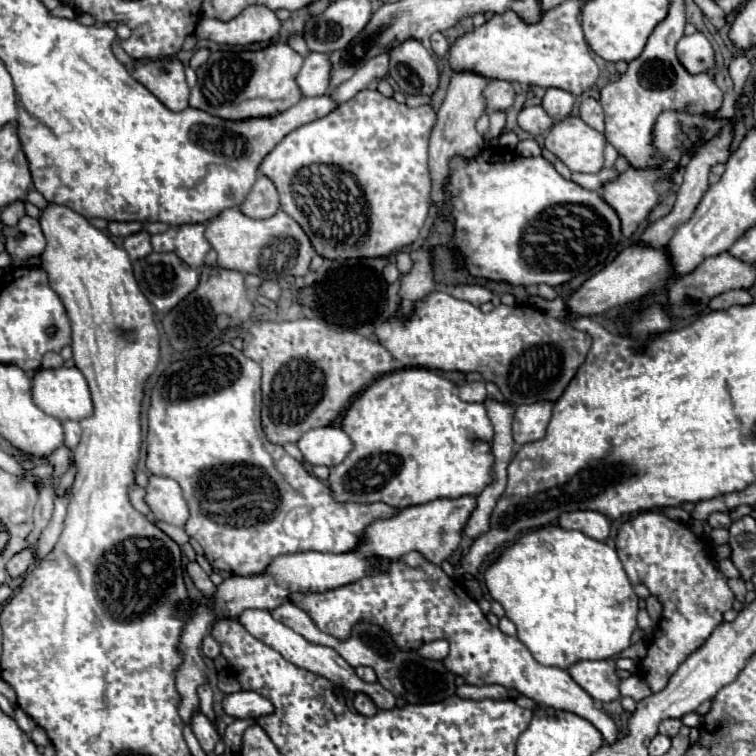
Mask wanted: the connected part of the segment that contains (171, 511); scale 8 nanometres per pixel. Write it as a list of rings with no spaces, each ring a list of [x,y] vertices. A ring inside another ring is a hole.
[[[150,475],[144,503],[150,507],[158,521],[182,527],[188,519],[188,505],[182,497],[180,485],[174,479]]]

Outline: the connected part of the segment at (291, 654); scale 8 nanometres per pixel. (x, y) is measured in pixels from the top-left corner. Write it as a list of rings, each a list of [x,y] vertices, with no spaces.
[[[248,609],[248,611],[244,611],[244,613],[238,617],[238,621],[246,627],[246,631],[248,631],[252,637],[256,637],[256,639],[260,639],[262,643],[266,643],[268,647],[276,649],[286,661],[294,663],[296,667],[302,667],[302,669],[308,669],[308,671],[312,671],[312,673],[324,675],[324,677],[330,679],[332,683],[336,683],[336,685],[340,685],[340,687],[346,687],[346,689],[350,689],[350,691],[354,691],[354,693],[358,693],[358,691],[366,693],[368,697],[372,697],[372,701],[376,703],[378,709],[392,709],[392,707],[394,707],[394,703],[396,703],[394,695],[392,695],[390,691],[386,691],[380,683],[364,683],[362,679],[358,679],[358,677],[354,675],[354,669],[352,669],[334,649],[306,641],[300,633],[292,631],[290,627],[286,627],[284,623],[280,623],[278,619],[274,619],[268,611]]]

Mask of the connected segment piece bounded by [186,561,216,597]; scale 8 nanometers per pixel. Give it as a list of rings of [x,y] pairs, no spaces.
[[[188,561],[186,571],[188,571],[190,579],[194,581],[194,585],[202,591],[202,595],[212,597],[212,593],[216,591],[216,587],[214,587],[214,583],[208,579],[208,573],[206,573],[206,571],[196,563],[196,561]]]

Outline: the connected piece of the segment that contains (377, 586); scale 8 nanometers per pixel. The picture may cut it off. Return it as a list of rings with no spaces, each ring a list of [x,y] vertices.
[[[408,553],[402,561],[392,563],[388,573],[374,573],[326,593],[290,595],[290,601],[308,611],[318,629],[338,639],[346,639],[352,625],[362,619],[380,625],[400,649],[420,649],[424,643],[446,639],[450,643],[450,655],[444,659],[444,665],[452,673],[464,677],[466,683],[496,683],[506,689],[516,689],[536,703],[572,711],[588,719],[608,745],[618,741],[614,719],[594,705],[594,699],[568,675],[568,671],[540,665],[518,637],[504,635],[498,627],[492,627],[478,603],[466,595],[464,587],[458,587],[438,565],[424,561],[420,553]]]

